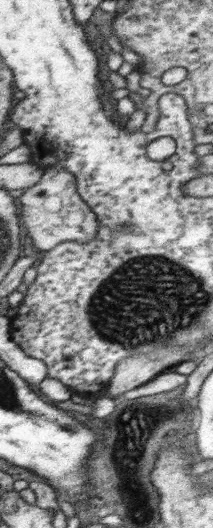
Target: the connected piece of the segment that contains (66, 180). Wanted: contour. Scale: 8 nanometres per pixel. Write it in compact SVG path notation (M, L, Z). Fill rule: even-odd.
M50 169L36 186L25 190L22 196L22 204L24 225L34 242L34 247L36 246L42 251L52 251L59 244L64 244L69 241L90 242L98 238L99 217L79 193L77 178L75 174L72 174L71 170Z

